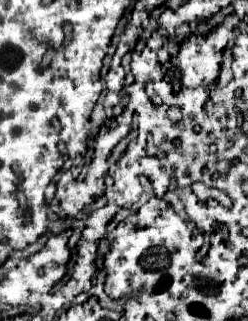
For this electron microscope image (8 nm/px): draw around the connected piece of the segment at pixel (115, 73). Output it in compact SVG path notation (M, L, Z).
M113 64L108 73L105 75L105 84L107 85L108 89L114 92L120 92L123 87L127 87L125 83L125 76L126 72L120 64Z

